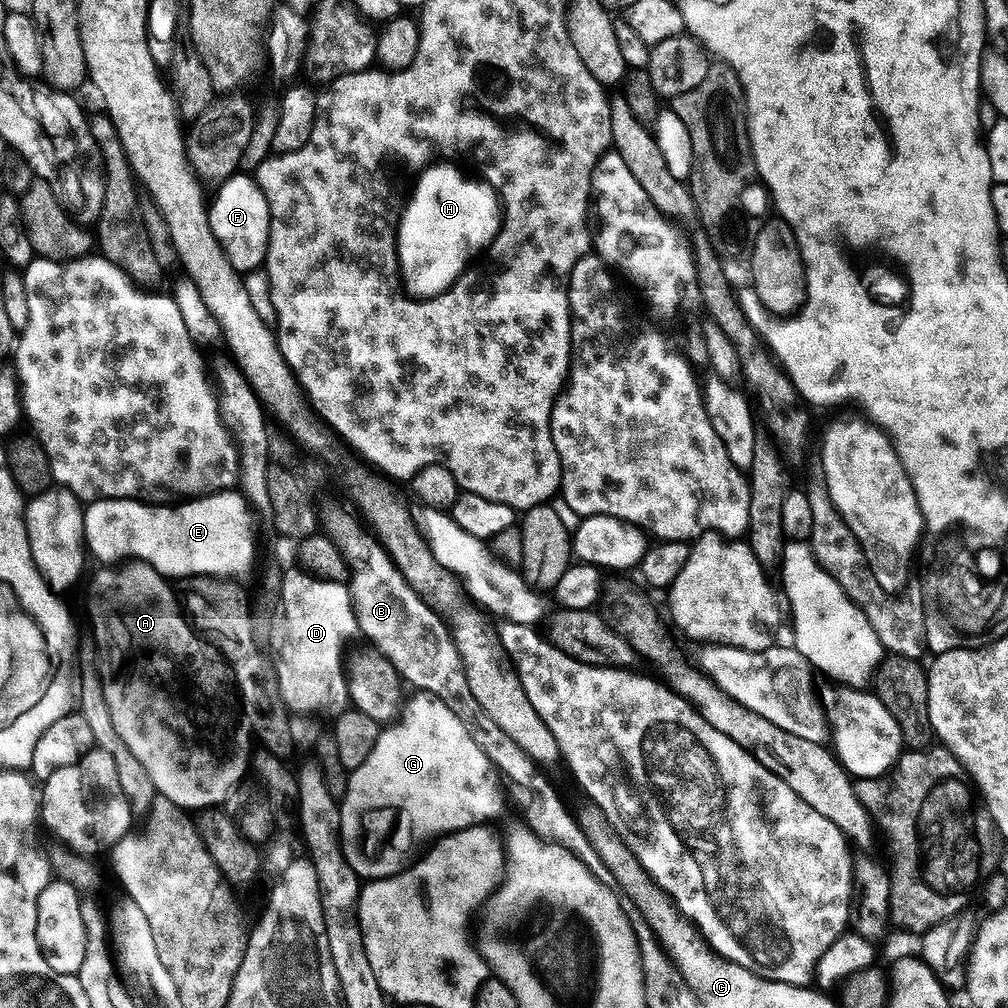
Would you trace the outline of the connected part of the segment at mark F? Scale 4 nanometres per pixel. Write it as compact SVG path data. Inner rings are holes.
M237 174L225 180L215 189L216 197L211 197L208 210L208 221L226 254L230 258L230 266L241 274L259 269L268 253L268 231L270 230L270 214L268 203L262 190L256 185L251 175Z

